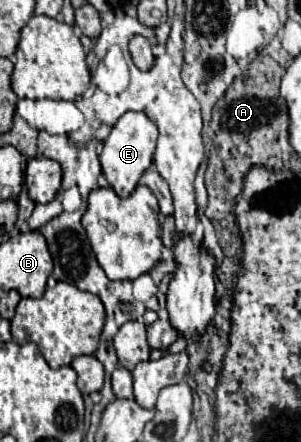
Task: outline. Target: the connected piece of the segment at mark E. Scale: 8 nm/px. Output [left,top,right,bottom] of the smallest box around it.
[100,111,158,199]

